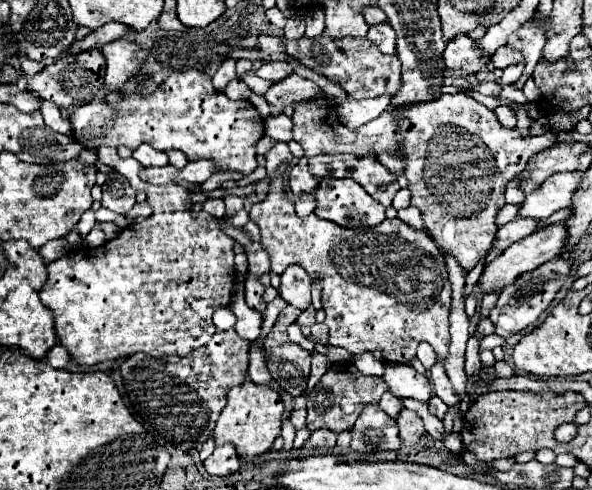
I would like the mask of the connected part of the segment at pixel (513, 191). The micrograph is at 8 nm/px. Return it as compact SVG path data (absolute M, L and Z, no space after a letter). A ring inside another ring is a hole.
M512 179L512 181L508 183L508 187L506 187L506 203L520 205L520 201L522 201L522 199L524 199L524 193L522 193L522 189L520 189L518 181L516 181L516 179Z

